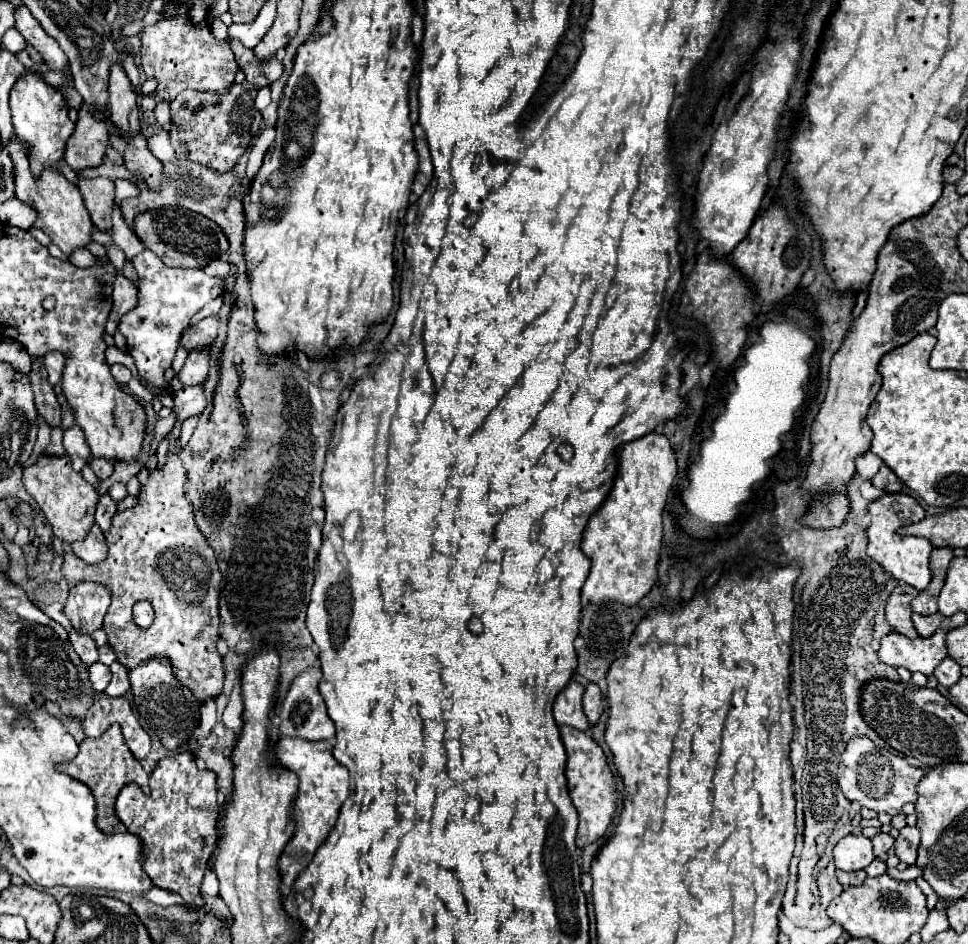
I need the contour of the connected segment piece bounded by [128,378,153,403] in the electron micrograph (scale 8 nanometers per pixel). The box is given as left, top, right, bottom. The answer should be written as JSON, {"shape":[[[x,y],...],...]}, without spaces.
{"shape":[[[133,378],[128,383],[128,387],[134,396],[145,402],[152,403],[153,394],[146,389],[137,378]]]}

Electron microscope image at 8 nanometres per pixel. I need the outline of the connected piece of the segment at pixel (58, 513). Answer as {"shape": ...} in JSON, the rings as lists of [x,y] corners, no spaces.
{"shape":[[[40,455],[38,461],[24,467],[22,481],[24,481],[26,491],[36,499],[36,503],[44,511],[46,521],[52,525],[52,531],[60,541],[72,545],[74,541],[82,541],[90,533],[100,495],[90,483],[84,481],[80,473],[72,469],[72,461],[66,455],[62,457]]]}

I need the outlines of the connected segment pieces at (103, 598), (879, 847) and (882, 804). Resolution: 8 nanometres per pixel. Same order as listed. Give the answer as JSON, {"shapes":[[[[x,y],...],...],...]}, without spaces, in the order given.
{"shapes":[[[[80,583],[70,589],[64,613],[74,627],[88,627],[88,633],[94,633],[102,627],[108,605],[110,591],[104,585]]],[[[880,833],[880,835],[876,835],[872,839],[872,843],[874,843],[874,855],[878,857],[880,853],[886,853],[888,849],[892,849],[894,843],[896,843],[896,839],[892,835],[888,835],[888,833]]],[[[860,737],[848,743],[836,779],[848,801],[874,809],[876,813],[888,813],[890,817],[896,817],[902,813],[902,807],[906,803],[916,803],[918,797],[916,787],[924,775],[926,775],[924,769],[912,767],[902,757],[896,757],[888,751],[881,751],[870,739]]]]}

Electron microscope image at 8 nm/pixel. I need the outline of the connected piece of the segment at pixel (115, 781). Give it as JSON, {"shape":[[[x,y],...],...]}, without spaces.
{"shape":[[[112,725],[104,735],[96,737],[96,739],[86,737],[80,743],[78,755],[72,761],[68,761],[68,763],[58,765],[56,769],[62,771],[62,773],[68,773],[70,777],[74,777],[74,779],[78,779],[82,783],[86,783],[92,789],[92,793],[96,797],[96,805],[98,805],[98,823],[100,823],[100,829],[108,831],[108,833],[124,833],[126,831],[124,823],[118,819],[116,809],[114,809],[116,797],[118,797],[120,789],[126,783],[136,783],[146,795],[150,795],[151,792],[148,786],[149,775],[141,764],[134,759],[132,751],[126,747],[126,741],[122,737],[120,725]]]}

